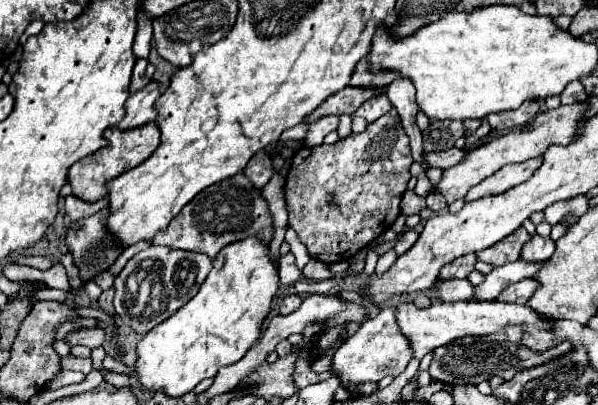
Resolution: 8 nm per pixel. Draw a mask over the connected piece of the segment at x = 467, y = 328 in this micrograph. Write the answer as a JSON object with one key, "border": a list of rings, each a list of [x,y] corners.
{"border":[[[455,301],[455,303],[433,303],[429,307],[415,307],[413,303],[401,303],[397,305],[397,325],[399,325],[399,331],[409,339],[409,347],[413,351],[413,357],[415,359],[423,359],[429,351],[445,345],[445,343],[451,343],[453,339],[459,339],[459,337],[465,337],[465,335],[487,335],[487,333],[493,333],[493,331],[501,331],[509,325],[547,325],[551,327],[551,323],[547,323],[545,319],[537,317],[535,311],[531,311],[527,305],[511,305],[511,303],[497,303],[497,301]]]}

